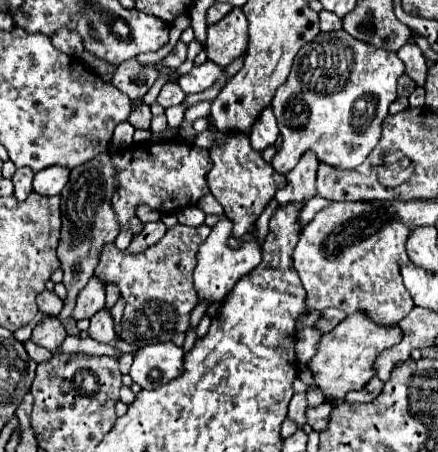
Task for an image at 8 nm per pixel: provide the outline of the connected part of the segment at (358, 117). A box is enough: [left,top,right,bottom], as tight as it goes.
[271,30,405,174]

